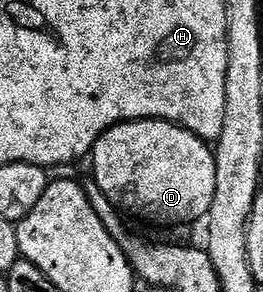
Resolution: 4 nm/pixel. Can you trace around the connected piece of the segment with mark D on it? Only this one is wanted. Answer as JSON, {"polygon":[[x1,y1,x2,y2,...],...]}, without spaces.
{"polygon":[[128,120,115,124,96,142,89,157,90,164,95,171,95,184,103,191,104,198,115,204,111,206,127,214,132,212,143,220,156,220,159,224,202,221,210,213,218,192,218,162,212,145,187,128,167,120]]}

